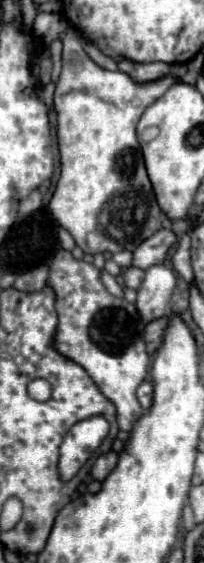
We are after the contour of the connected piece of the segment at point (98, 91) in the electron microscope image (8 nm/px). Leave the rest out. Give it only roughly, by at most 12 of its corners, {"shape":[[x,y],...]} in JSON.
{"shape":[[72,27],[54,93],[48,209],[86,253],[162,227],[136,123],[174,77],[134,83]]}

